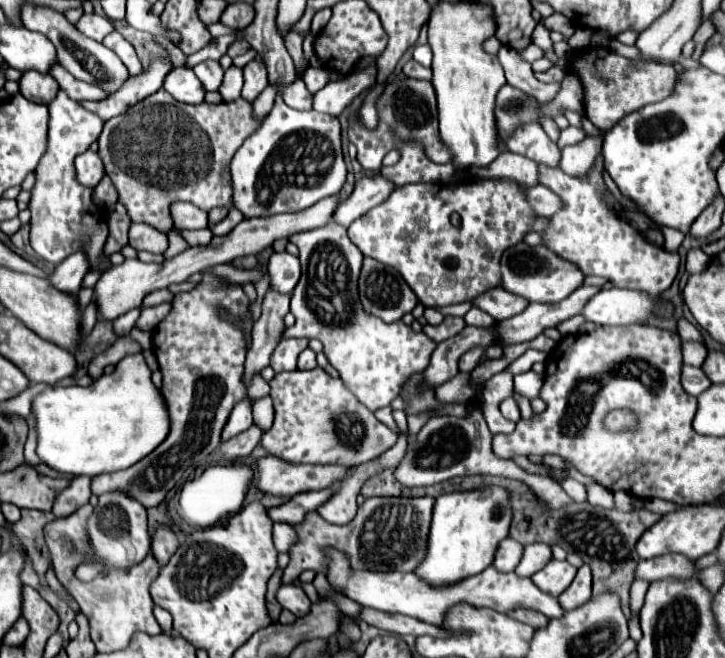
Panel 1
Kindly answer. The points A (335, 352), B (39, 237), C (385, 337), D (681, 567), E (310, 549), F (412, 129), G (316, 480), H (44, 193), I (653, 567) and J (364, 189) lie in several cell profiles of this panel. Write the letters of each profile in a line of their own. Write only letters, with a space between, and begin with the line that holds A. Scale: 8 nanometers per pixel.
A C
B H
D I
E
F
G
J

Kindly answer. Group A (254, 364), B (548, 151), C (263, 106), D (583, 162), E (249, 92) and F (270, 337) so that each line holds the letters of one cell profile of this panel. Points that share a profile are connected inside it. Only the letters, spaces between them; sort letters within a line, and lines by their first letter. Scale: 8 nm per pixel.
A F
B
C
D
E

